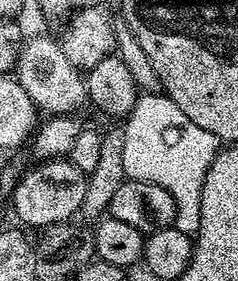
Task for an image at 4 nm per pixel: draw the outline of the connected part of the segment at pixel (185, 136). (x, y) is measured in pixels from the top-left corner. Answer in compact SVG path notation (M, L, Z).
M163 92L141 93L137 97L134 108L128 113L122 129L125 138L122 147L125 179L133 178L166 188L176 201L174 223L176 229L195 236L202 220L202 184L206 180L206 172L210 164L222 149L220 139L214 136L214 132L206 132L206 128L198 128L198 124L194 124L194 120L190 120L190 116L186 116L186 112L182 112L182 108L178 108L178 104L174 104L174 100L170 100Z

